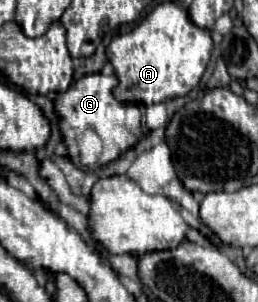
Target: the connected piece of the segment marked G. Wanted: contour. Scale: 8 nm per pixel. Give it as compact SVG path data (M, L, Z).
M87 74L71 84L71 88L55 98L55 110L61 116L61 132L69 148L69 158L77 160L77 138L85 130L95 130L103 140L103 152L99 158L99 166L109 164L117 156L131 150L141 138L149 134L149 128L143 126L143 114L147 110L145 104L127 104L119 102L113 96L113 88L117 86L117 76L105 74Z

